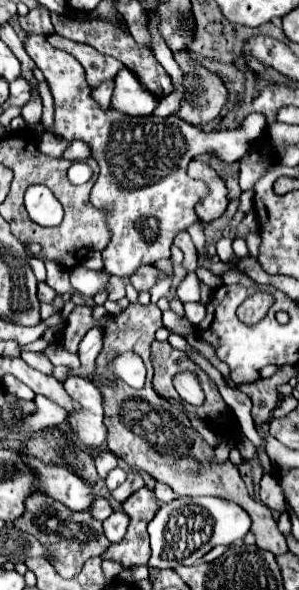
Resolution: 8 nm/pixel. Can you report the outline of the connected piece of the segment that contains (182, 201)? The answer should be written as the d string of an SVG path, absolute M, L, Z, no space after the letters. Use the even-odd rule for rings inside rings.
M27 35L23 45L27 55L43 71L55 99L53 127L29 125L29 129L35 133L49 131L67 141L81 139L89 143L95 161L99 161L101 171L91 189L91 203L105 213L105 221L111 231L111 241L101 251L105 269L111 275L123 277L131 275L143 263L153 265L157 259L169 257L173 237L197 221L193 205L209 193L203 181L187 177L187 163L206 151L215 151L213 145L225 145L225 153L239 153L239 157L243 157L249 143L263 135L267 127L265 115L251 113L237 129L207 133L177 115L165 119L155 115L137 119L113 113L113 109L103 113L103 109L93 101L91 89L85 81L85 71L73 55L51 47L43 35ZM169 135L171 141L175 141L173 149L181 151L179 155L177 151L171 153Z

